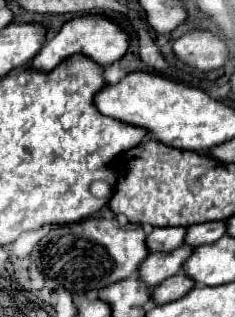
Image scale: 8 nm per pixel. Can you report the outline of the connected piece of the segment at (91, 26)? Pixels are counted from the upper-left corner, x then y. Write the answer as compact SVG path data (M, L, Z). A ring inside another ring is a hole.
M77 16L69 22L63 24L63 28L47 42L47 46L43 46L35 58L25 64L25 68L35 68L41 72L49 72L53 68L57 68L61 62L65 62L67 58L75 56L75 54L83 54L87 58L91 58L93 62L101 64L101 66L109 66L113 62L117 62L125 50L129 46L129 36L111 20L103 18L103 16Z

